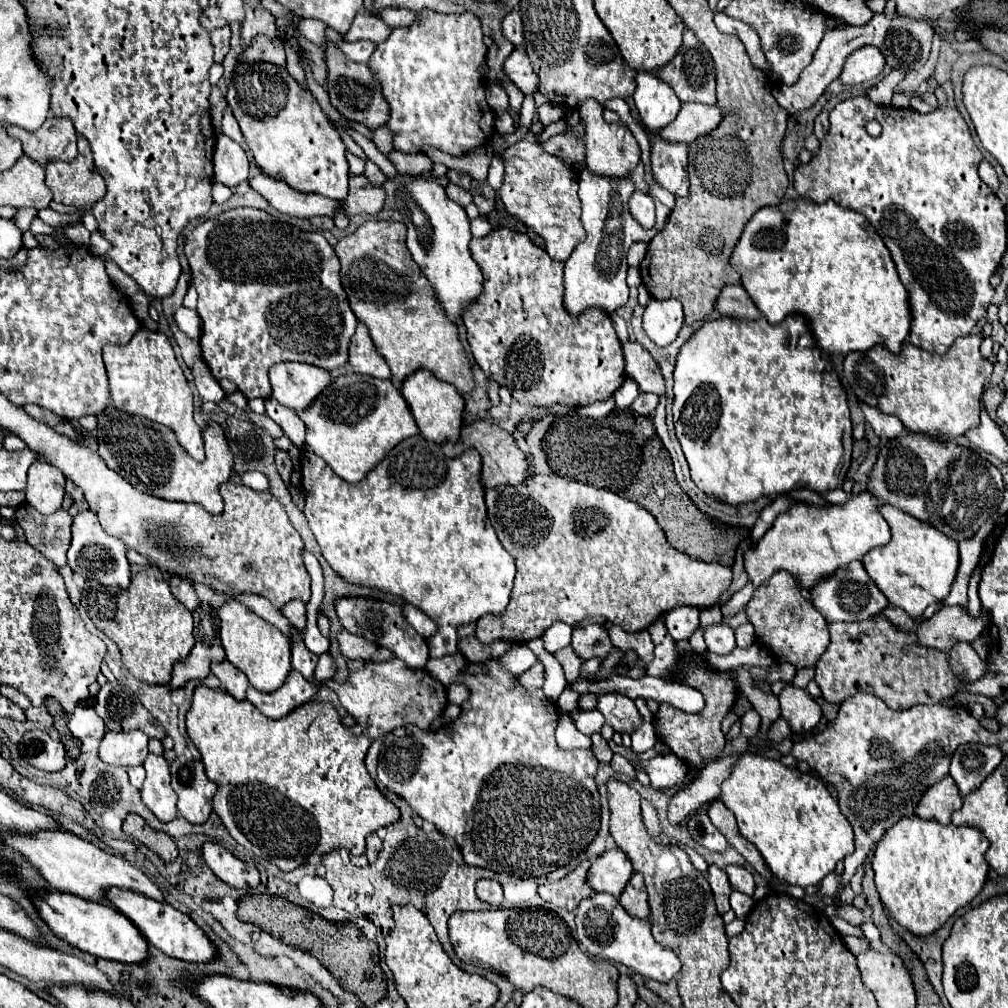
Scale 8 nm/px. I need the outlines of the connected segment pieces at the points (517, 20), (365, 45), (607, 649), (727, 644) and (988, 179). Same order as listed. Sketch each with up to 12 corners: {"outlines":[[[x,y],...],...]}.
{"outlines":[[[517,11],[503,19],[503,35],[515,47],[523,45],[523,27]],[[371,41],[337,45],[347,59],[367,63],[375,45]],[[575,627],[571,647],[583,661],[603,661],[615,649],[609,627]],[[725,623],[705,629],[707,651],[729,655],[737,647]],[[983,159],[979,177],[997,193],[999,179],[995,169]]]}

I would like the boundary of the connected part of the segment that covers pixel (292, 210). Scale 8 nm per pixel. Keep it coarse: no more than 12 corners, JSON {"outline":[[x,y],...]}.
{"outline":[[263,171],[249,177],[271,207],[289,217],[339,209],[337,201],[291,189]]}

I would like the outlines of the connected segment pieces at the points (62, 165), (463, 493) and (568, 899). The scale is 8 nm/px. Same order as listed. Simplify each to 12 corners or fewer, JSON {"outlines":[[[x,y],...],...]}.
{"outlines":[[[85,137],[79,155],[51,161],[53,201],[91,209],[107,193]],[[401,441],[359,485],[311,449],[305,517],[347,583],[431,617],[503,613],[515,561],[475,449]],[[589,861],[561,881],[540,885],[547,904],[575,911],[593,895],[587,885]]]}

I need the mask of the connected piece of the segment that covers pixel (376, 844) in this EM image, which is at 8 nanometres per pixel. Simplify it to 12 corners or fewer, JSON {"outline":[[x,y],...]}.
{"outline":[[377,833],[367,837],[367,851],[369,863],[375,863],[381,851],[381,839]]}

